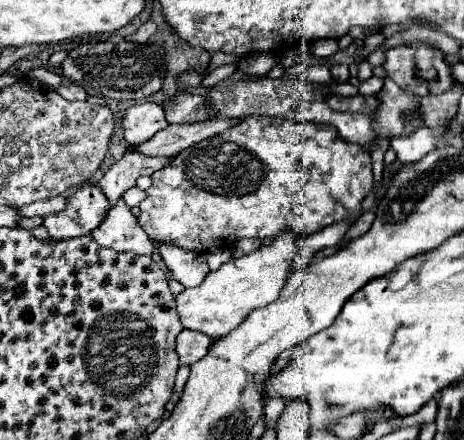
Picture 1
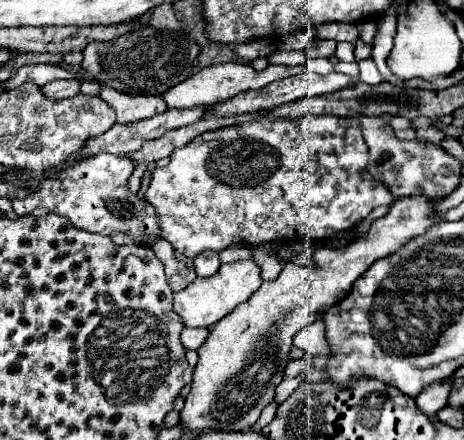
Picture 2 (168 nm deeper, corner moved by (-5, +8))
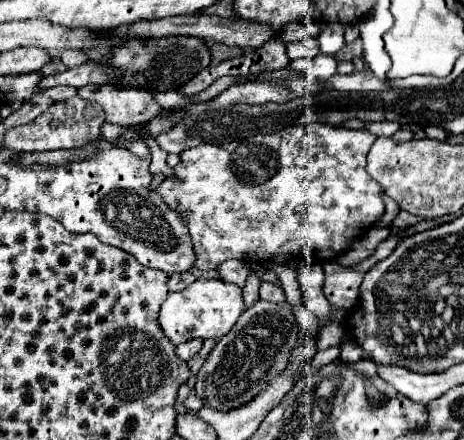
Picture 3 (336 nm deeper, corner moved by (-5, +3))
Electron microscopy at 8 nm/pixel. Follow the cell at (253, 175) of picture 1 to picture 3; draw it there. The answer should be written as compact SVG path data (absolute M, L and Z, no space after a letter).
M310 123L310 125L290 125L278 133L272 135L254 135L242 141L234 141L228 145L200 145L196 149L188 149L180 155L180 163L174 167L176 177L166 177L162 181L162 185L156 189L164 201L176 209L182 217L184 223L188 225L188 231L192 235L192 243L194 243L194 251L196 251L196 267L198 269L216 269L220 263L228 261L228 259L240 259L246 263L266 263L278 255L300 255L300 253L314 253L316 261L326 261L332 259L334 255L338 255L340 251L346 251L354 239L362 237L372 225L378 223L378 219L384 215L384 203L380 197L380 185L366 173L366 155L372 147L372 143L376 141L376 135L372 135L366 129L344 129L344 127L332 127L332 125L324 125L324 123Z

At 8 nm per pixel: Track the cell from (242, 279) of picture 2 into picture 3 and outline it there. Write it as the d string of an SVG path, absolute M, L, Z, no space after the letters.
M198 279L182 291L168 293L158 313L158 325L174 345L188 339L220 339L236 325L244 309L242 289L238 285L224 283L222 279Z

